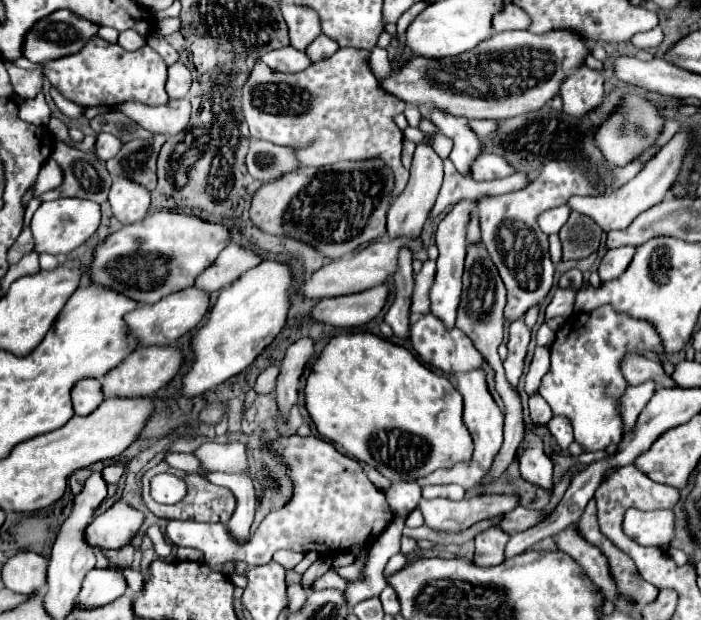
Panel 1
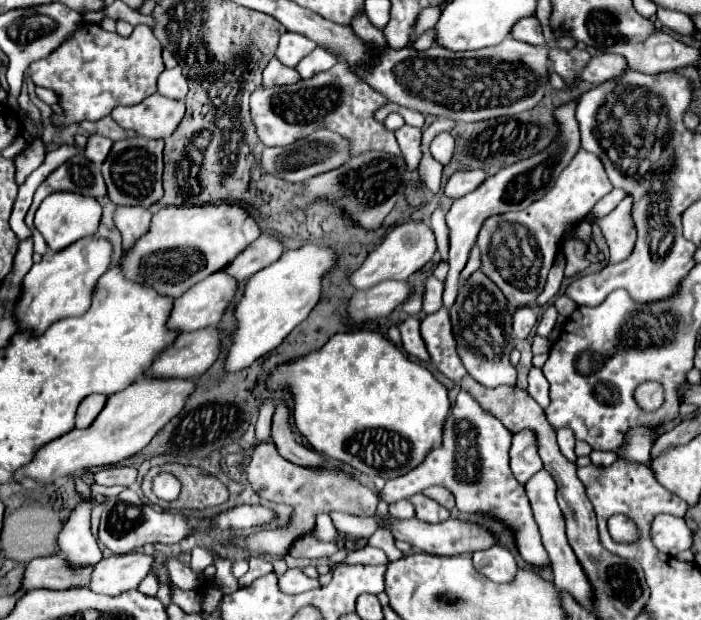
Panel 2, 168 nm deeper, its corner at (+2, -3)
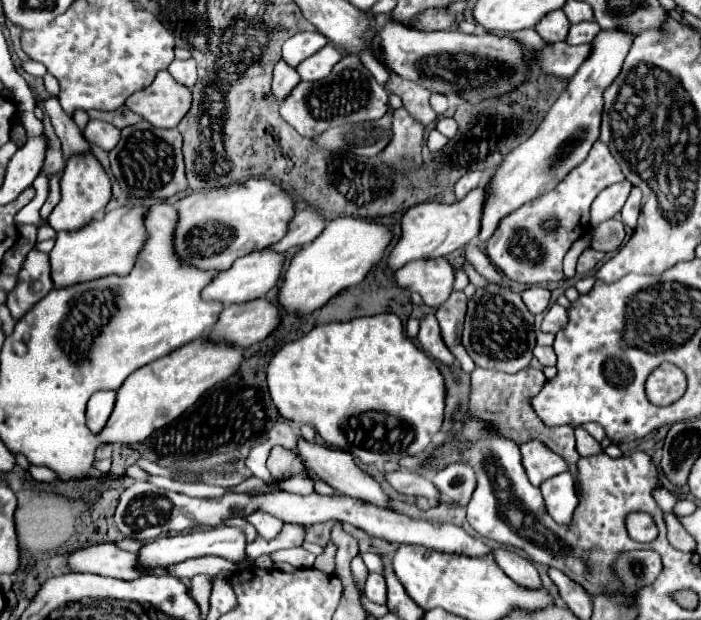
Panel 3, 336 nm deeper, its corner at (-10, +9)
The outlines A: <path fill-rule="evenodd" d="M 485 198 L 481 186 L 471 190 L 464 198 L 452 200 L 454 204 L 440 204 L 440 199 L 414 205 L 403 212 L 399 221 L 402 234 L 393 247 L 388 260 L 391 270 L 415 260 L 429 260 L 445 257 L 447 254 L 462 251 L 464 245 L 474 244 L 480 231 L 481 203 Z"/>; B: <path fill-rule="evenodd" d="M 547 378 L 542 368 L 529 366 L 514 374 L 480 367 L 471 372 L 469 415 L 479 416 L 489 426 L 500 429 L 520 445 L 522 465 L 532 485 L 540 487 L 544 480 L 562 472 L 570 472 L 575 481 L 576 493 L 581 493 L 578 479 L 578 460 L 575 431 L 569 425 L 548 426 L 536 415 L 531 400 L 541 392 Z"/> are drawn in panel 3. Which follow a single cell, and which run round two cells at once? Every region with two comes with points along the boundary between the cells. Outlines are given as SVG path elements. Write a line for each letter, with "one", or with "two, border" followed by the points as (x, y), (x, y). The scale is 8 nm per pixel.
A: one
B: two, border (520, 445), (527, 439), (539, 439), (565, 462), (568, 470)

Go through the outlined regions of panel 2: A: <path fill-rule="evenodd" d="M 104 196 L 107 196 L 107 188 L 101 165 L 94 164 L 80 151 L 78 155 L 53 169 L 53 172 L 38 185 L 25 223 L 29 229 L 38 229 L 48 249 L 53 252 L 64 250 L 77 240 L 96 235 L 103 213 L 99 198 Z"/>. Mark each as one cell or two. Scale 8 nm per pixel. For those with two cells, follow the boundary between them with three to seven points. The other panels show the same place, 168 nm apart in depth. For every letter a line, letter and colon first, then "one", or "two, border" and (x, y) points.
A: two, border (98, 199), (91, 195), (69, 190), (54, 191), (39, 204), (32, 220), (35, 228)

